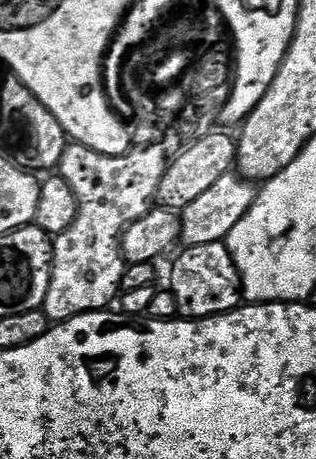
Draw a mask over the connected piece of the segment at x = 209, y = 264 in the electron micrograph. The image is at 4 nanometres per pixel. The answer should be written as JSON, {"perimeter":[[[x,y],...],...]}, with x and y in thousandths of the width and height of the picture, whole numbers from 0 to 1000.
{"perimeter":[[[712,527],[589,538],[538,590],[535,634],[557,647],[563,684],[582,695],[655,695],[737,678],[769,658],[766,606]]]}

